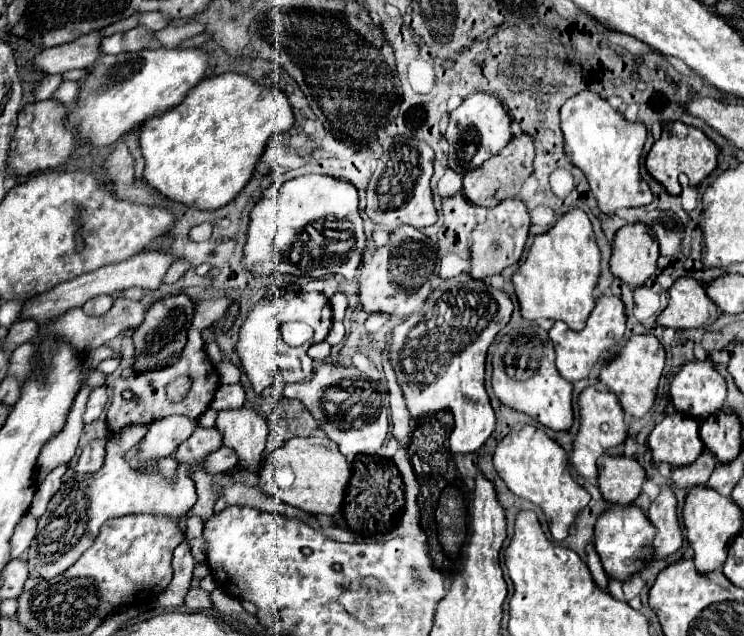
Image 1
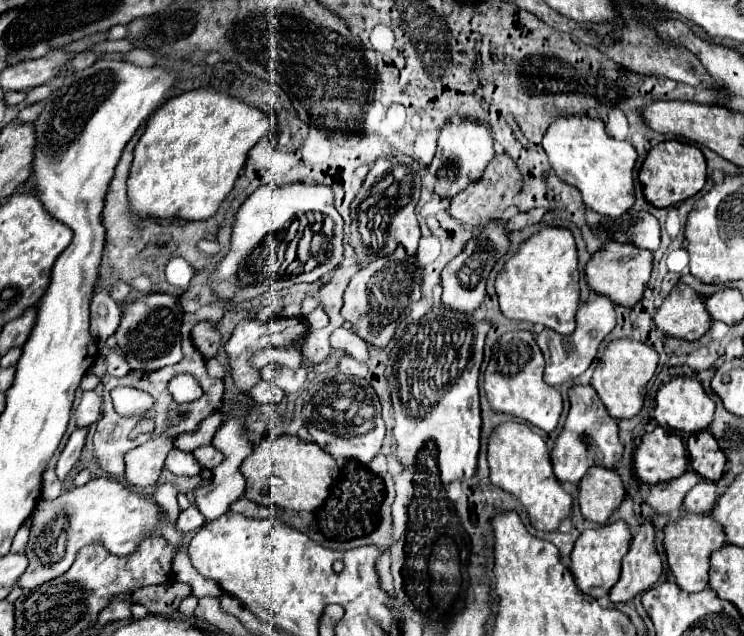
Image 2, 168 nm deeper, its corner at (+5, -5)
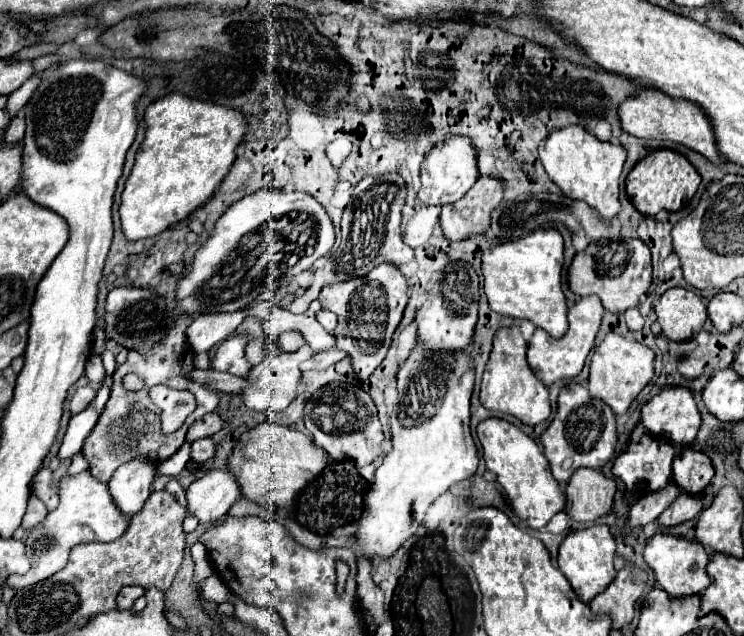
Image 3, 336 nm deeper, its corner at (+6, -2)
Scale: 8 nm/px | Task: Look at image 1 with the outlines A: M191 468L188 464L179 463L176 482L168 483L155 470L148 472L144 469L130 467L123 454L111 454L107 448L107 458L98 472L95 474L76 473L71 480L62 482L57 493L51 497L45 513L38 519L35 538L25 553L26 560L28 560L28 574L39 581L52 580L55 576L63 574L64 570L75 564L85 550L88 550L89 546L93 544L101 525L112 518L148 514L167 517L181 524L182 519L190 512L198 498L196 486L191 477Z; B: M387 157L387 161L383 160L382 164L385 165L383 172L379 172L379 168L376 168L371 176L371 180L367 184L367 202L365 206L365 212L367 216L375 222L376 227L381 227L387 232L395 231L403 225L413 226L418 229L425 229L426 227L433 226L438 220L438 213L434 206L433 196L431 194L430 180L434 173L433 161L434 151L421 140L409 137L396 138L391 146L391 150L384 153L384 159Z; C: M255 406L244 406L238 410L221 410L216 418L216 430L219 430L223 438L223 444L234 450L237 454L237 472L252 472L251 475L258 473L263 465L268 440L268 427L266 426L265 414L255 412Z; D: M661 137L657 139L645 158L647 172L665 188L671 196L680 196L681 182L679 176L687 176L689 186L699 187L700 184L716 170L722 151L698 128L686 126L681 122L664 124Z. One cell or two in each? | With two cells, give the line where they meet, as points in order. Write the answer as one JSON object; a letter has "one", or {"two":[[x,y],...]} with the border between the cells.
{"A":"one","B":"one","C":"one","D":"one"}

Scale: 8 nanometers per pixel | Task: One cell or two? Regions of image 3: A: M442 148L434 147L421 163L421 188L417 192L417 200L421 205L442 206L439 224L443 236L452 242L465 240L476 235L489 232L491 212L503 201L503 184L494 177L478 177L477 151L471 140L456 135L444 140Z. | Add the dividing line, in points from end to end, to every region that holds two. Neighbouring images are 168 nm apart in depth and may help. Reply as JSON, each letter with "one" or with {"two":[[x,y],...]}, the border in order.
{"A":{"two":[[478,177],[459,199],[442,207]]}}

